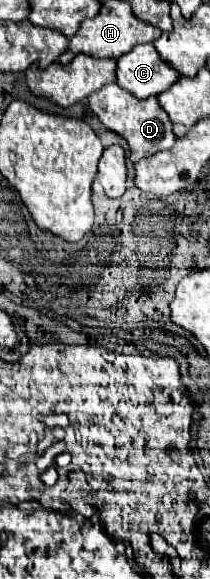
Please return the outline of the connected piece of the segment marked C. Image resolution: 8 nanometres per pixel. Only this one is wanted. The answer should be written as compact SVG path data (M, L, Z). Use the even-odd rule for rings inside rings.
M154 44L134 46L128 54L118 58L116 84L132 92L136 98L158 96L172 86L180 74L160 58Z

